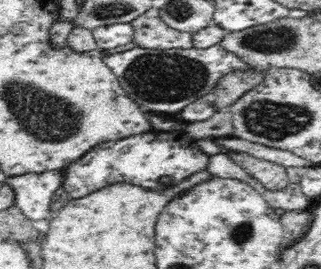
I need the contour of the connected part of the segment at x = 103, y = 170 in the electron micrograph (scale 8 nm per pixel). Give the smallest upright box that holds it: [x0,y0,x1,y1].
[62,130,209,198]

